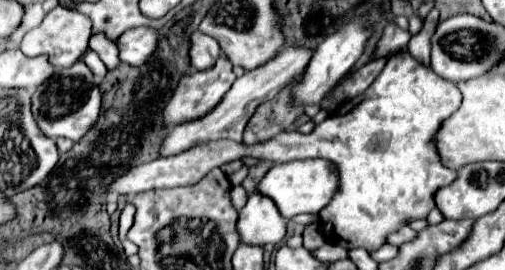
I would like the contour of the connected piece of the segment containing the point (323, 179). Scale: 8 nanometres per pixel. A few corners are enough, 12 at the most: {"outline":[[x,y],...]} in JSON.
{"outline":[[327,159],[273,165],[257,185],[285,219],[317,215],[339,189]]}

